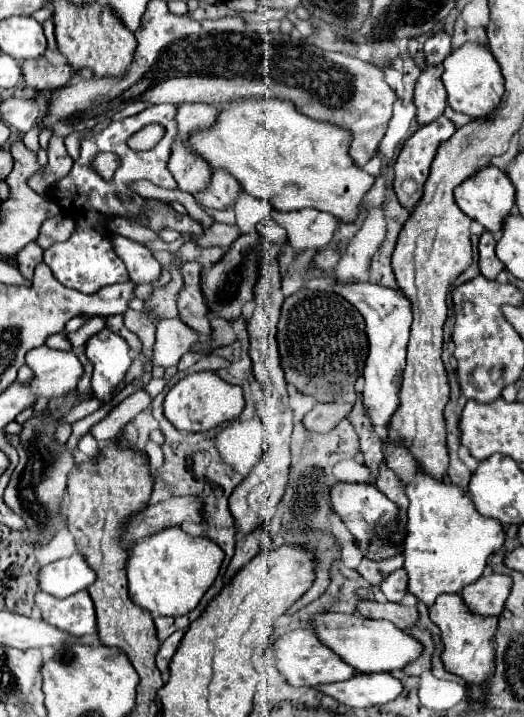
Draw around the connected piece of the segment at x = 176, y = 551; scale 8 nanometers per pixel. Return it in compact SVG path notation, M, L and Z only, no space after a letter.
M165 528L147 538L135 542L127 558L129 596L135 604L149 610L155 616L181 616L191 612L209 586L215 582L223 550L209 538L193 538L181 528Z

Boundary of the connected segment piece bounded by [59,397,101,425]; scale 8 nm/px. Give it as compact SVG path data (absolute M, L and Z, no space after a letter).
M96 397L79 403L69 413L63 416L61 420L59 420L59 425L75 423L77 420L80 420L81 418L84 418L98 410L100 408L100 404L100 400L97 400Z

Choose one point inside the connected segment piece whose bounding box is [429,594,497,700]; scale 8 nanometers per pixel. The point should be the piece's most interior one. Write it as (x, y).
(467, 637)

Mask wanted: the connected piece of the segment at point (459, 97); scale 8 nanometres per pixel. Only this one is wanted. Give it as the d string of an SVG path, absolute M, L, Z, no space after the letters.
M463 44L461 48L453 50L451 56L443 62L445 72L443 72L443 84L447 90L447 104L461 114L467 114L471 118L485 118L489 116L503 98L503 74L489 52L487 46L479 44Z

